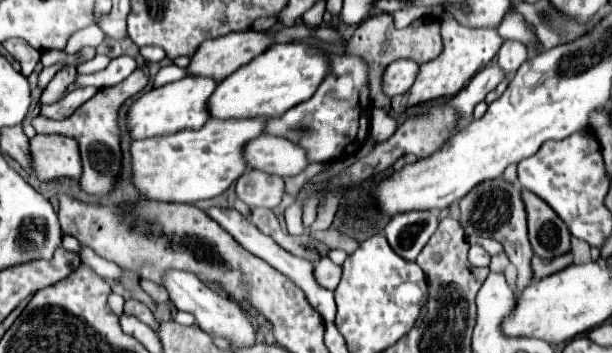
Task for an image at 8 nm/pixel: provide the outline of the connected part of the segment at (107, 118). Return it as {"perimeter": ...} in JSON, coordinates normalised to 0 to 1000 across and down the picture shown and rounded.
{"perimeter":[[[222,193],[212,210],[212,221],[199,227],[196,238],[186,238],[180,249],[163,249],[157,261],[157,272],[147,278],[144,289],[137,289],[131,306],[124,306],[118,329],[111,329],[105,340],[85,340],[75,329],[59,329],[52,340],[52,357],[62,380],[101,380],[101,385],[114,385],[127,402],[131,448],[134,448],[131,521],[144,550],[170,561],[173,544],[183,533],[183,516],[196,482],[196,442],[199,442],[196,414],[193,414],[196,374],[193,374],[193,351],[190,351],[193,306],[203,295],[206,278],[229,261],[239,238],[242,238],[242,221],[235,215],[235,204],[229,193]]]}

